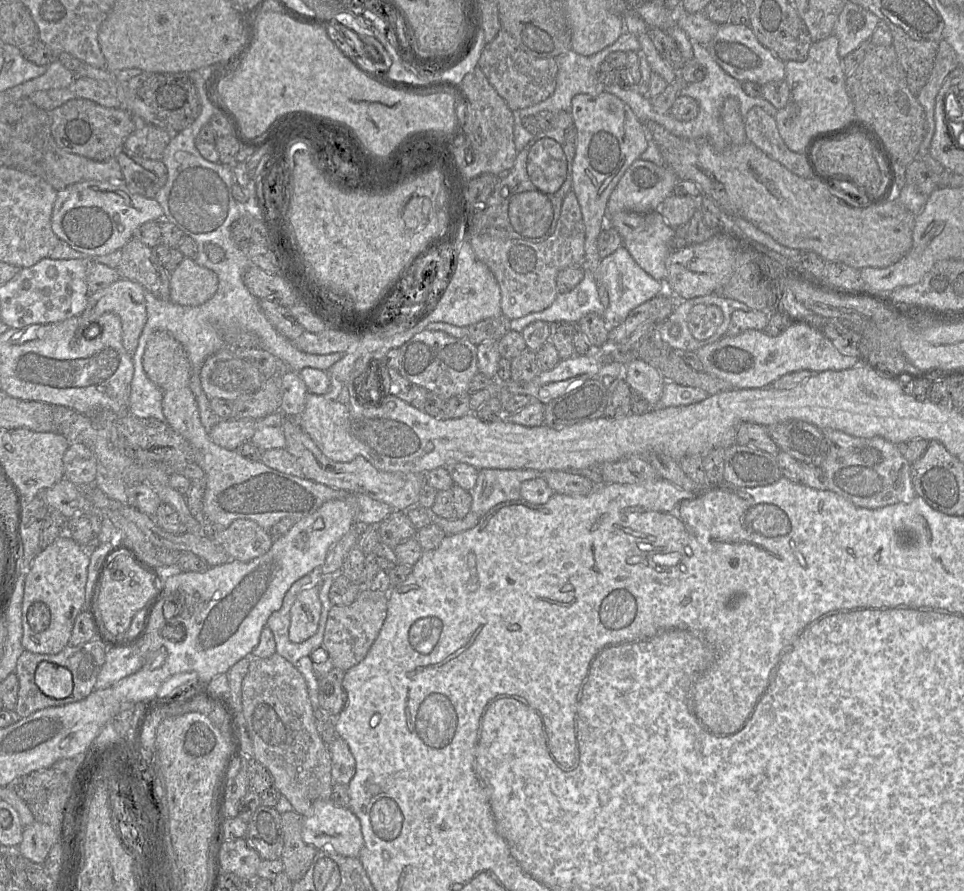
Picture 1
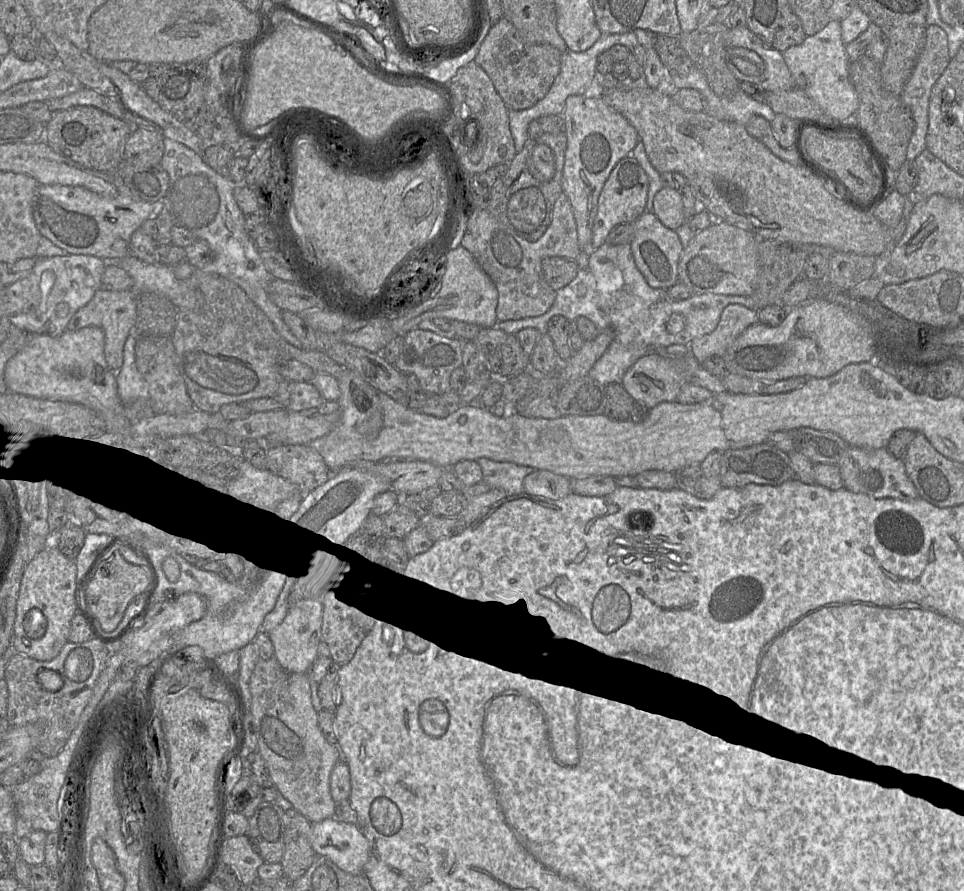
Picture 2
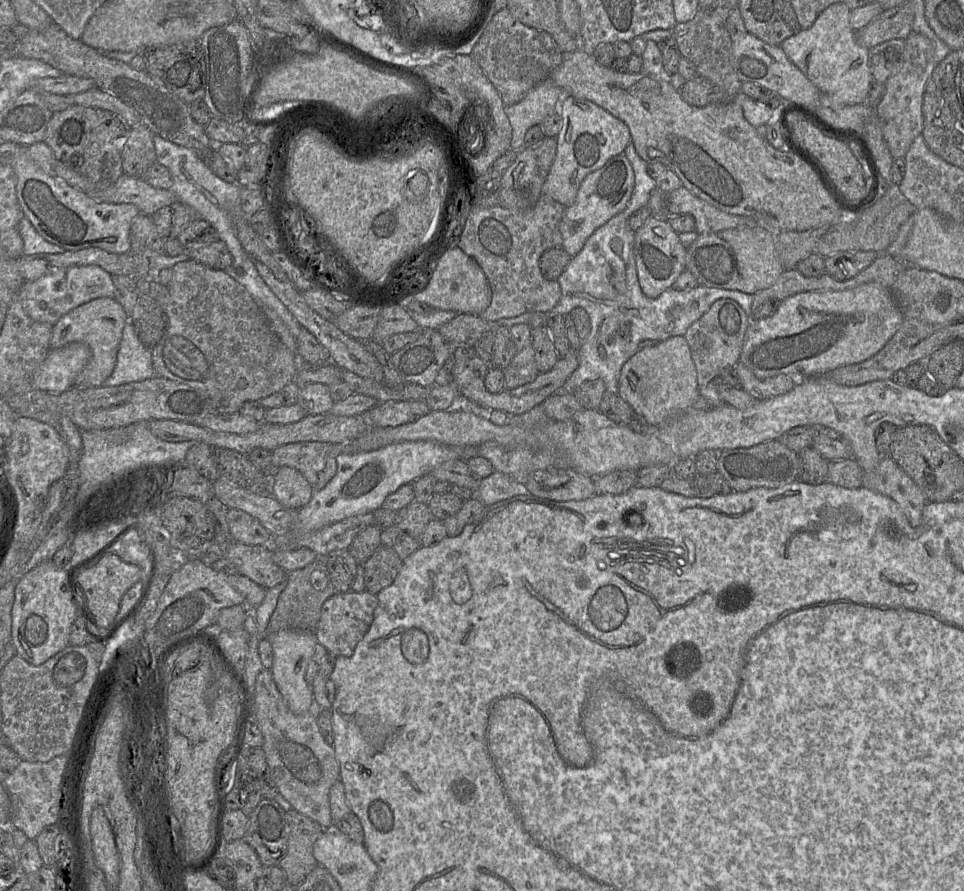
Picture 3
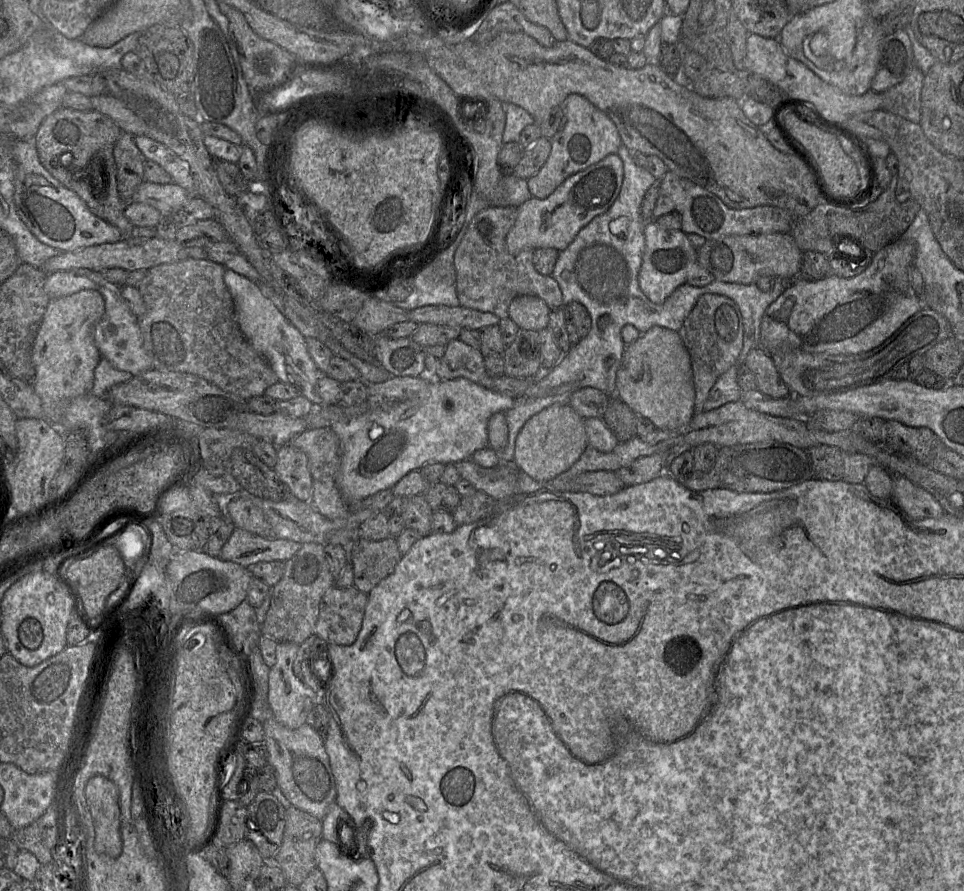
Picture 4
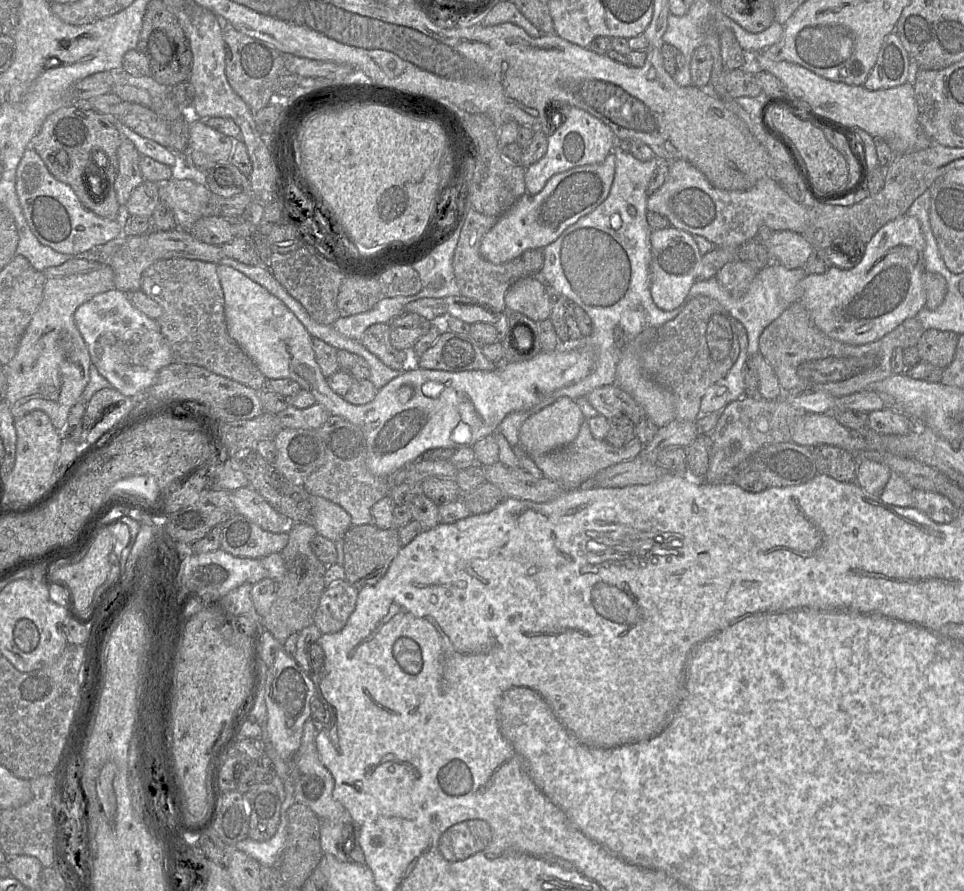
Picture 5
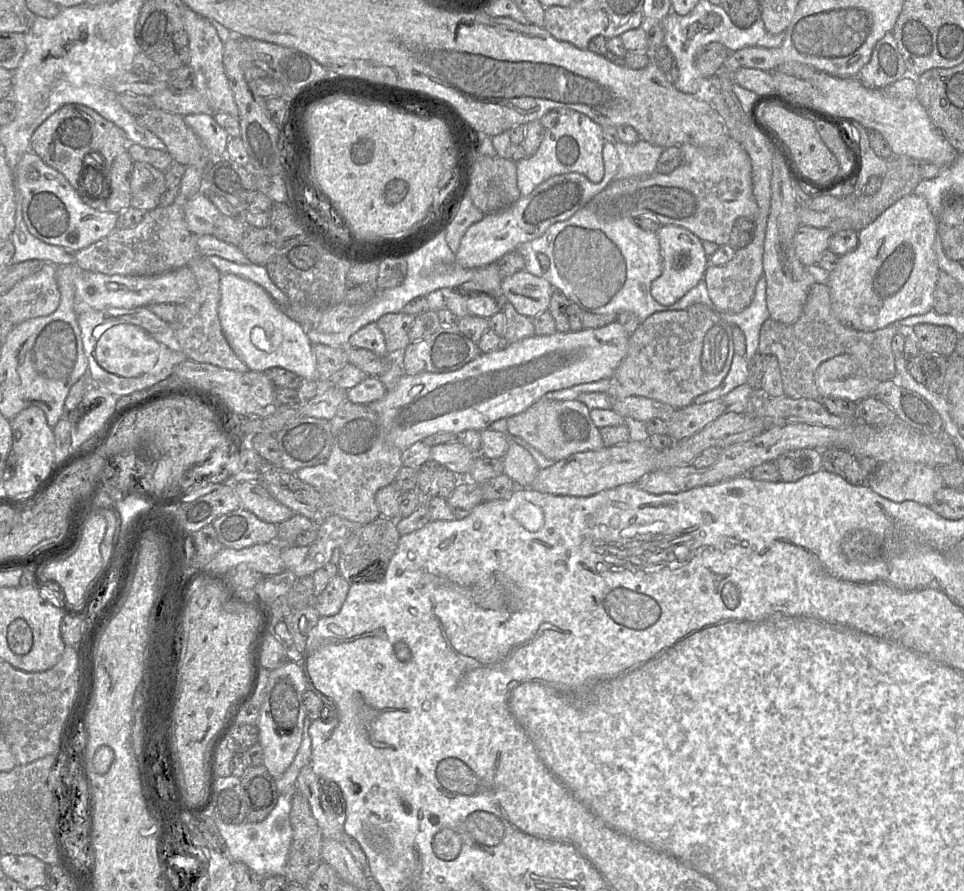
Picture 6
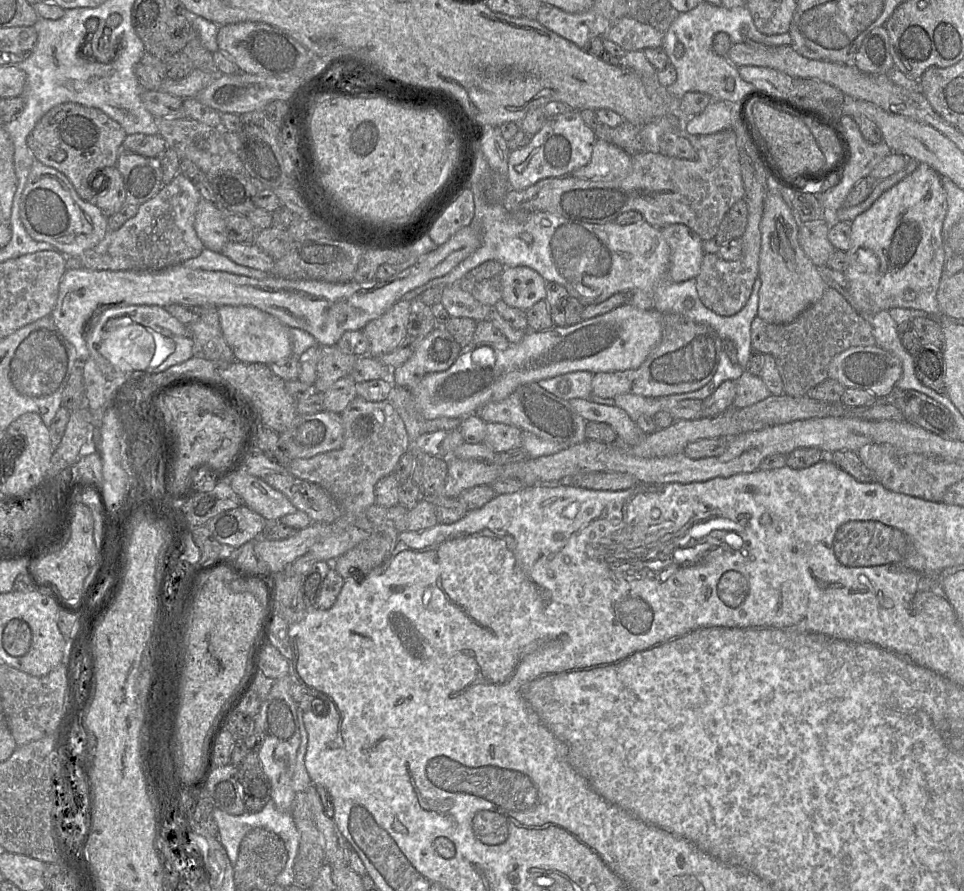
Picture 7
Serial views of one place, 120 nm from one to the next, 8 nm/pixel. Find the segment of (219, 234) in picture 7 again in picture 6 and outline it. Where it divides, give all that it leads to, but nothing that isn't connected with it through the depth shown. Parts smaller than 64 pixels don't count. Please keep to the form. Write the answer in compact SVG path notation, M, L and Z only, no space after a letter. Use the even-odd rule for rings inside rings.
M198 193L185 205L185 221L195 236L212 235L220 212L204 193Z

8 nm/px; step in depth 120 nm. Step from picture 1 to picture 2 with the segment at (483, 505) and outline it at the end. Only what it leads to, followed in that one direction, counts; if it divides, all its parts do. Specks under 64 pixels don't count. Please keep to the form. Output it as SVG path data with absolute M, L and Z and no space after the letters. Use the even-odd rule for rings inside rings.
M484 457L478 458L476 462L482 469L482 481L492 489L504 491L507 496L522 494L524 478L534 471L529 466L497 462Z

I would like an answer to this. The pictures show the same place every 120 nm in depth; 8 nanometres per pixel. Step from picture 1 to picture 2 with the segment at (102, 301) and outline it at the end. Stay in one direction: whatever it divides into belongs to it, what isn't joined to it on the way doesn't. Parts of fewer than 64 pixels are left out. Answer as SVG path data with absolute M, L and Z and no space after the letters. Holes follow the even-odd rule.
M100 289L92 299L70 319L67 330L77 331L89 326L103 329L105 333L104 355L109 367L118 371L123 365L123 350L126 339L136 321L136 296L133 291L109 291Z

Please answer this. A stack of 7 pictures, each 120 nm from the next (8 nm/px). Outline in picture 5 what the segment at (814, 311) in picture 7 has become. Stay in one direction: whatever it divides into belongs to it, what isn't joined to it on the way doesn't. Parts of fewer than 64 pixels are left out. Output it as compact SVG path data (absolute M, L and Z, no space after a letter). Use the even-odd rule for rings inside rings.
M799 300L787 307L777 319L763 330L759 337L759 352L774 369L782 387L782 393L794 388L802 388L805 390L823 391L835 398L841 398L865 390L869 385L885 380L893 375L891 368L893 351L898 347L905 349L916 346L925 330L915 316L906 319L877 341L861 345L846 344L834 340L821 332L814 325L807 309Z

